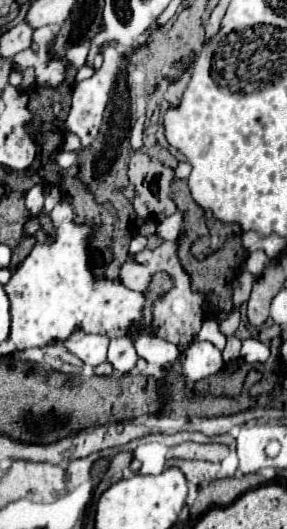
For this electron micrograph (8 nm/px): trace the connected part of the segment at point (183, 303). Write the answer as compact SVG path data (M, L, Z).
M164 242L154 252L162 256L162 272L166 272L172 278L174 286L166 294L158 296L158 300L154 302L152 330L156 336L160 336L160 338L164 338L164 340L168 340L180 348L186 348L196 338L196 334L200 332L200 326L204 320L204 296L190 290L190 278L182 270L178 256L176 256L176 242Z

